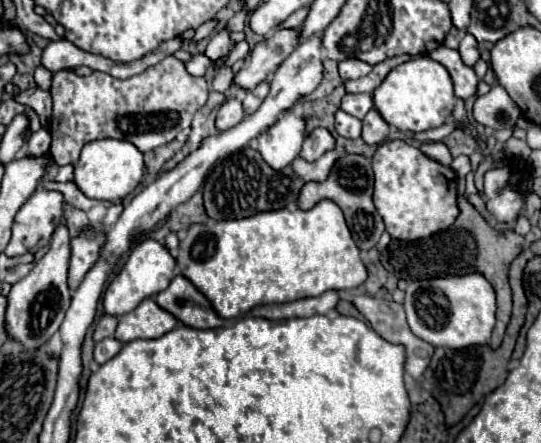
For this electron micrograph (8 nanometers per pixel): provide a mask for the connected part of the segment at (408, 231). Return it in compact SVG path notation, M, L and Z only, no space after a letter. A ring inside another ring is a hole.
M402 140L382 142L372 158L372 166L376 176L374 204L392 240L428 238L434 232L446 230L458 218L456 174L452 168L446 168L430 160L418 148ZM450 182L452 182L452 192L450 192Z

